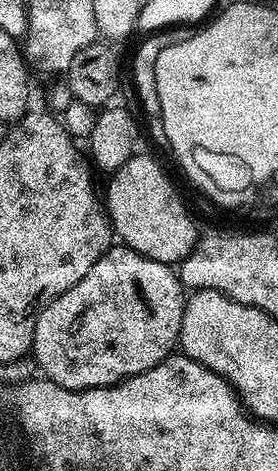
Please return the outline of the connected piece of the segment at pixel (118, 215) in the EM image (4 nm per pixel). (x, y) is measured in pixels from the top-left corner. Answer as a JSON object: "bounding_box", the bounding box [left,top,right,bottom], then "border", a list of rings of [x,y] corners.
{"bounding_box":[103,153,199,266],"border":[[[134,153],[118,170],[112,171],[109,187],[103,190],[103,205],[109,215],[113,233],[124,245],[163,264],[173,266],[186,258],[197,244],[199,231],[177,195],[171,179],[153,158]]]}

